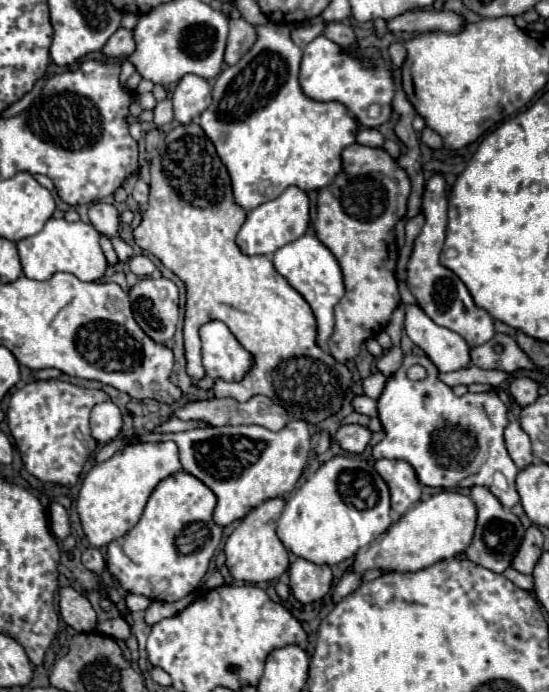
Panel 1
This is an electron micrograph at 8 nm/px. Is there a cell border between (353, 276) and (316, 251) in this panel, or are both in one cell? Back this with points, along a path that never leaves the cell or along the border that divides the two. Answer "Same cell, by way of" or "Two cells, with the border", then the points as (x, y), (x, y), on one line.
Two cells, with the border (313, 232), (320, 239), (320, 242), (336, 257), (343, 274), (345, 286), (344, 297), (335, 307), (334, 331), (325, 348)

